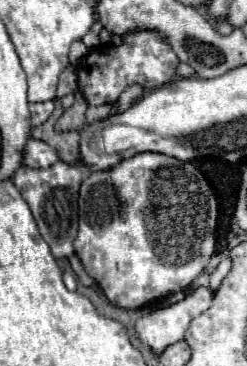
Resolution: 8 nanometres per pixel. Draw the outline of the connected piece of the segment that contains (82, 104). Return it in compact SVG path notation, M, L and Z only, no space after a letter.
M74 92L74 104L64 110L64 114L58 118L54 130L56 132L64 132L64 130L80 130L84 124L86 124L86 118L84 118L84 112L86 112L86 100L80 92Z

